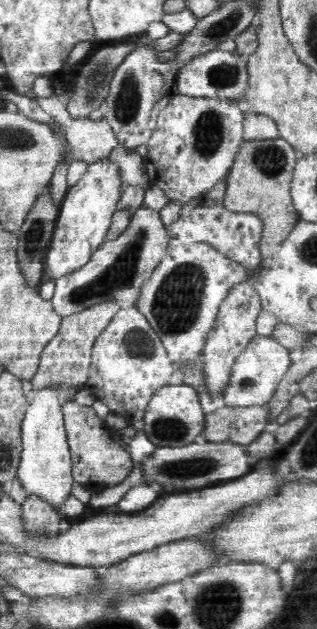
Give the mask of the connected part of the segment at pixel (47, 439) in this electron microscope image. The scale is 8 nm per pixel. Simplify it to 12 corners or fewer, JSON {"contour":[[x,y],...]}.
{"contour":[[56,384],[31,395],[16,474],[62,510],[74,484]]}

